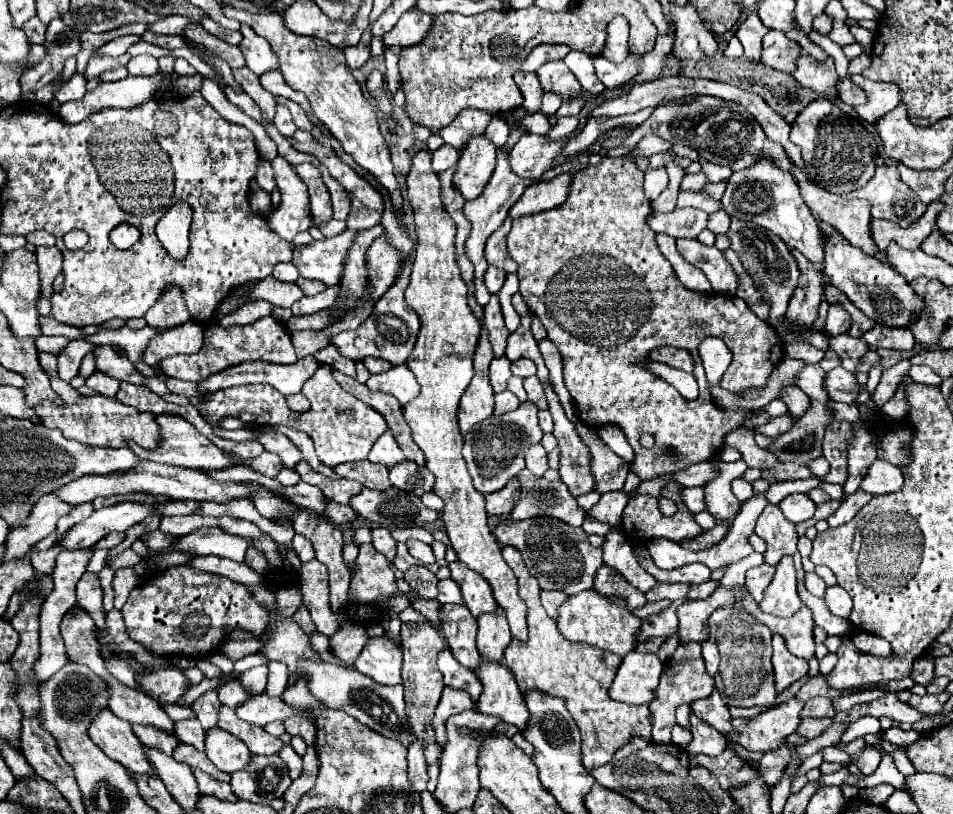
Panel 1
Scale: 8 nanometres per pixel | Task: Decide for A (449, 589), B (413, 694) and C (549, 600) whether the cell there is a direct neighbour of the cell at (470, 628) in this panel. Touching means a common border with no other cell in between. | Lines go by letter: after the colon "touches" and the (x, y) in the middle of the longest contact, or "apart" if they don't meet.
A: touches (453, 603)
B: touches (444, 639)
C: apart

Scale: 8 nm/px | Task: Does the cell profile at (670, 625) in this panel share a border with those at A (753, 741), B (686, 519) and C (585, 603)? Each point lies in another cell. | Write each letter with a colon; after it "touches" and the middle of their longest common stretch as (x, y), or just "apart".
A: apart
B: apart
C: touches (637, 632)

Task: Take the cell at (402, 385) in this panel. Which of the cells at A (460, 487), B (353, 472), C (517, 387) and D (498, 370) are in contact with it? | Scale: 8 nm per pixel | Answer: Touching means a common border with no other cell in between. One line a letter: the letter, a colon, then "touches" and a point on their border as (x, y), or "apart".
A: touches (416, 382)
B: apart
C: apart
D: apart

